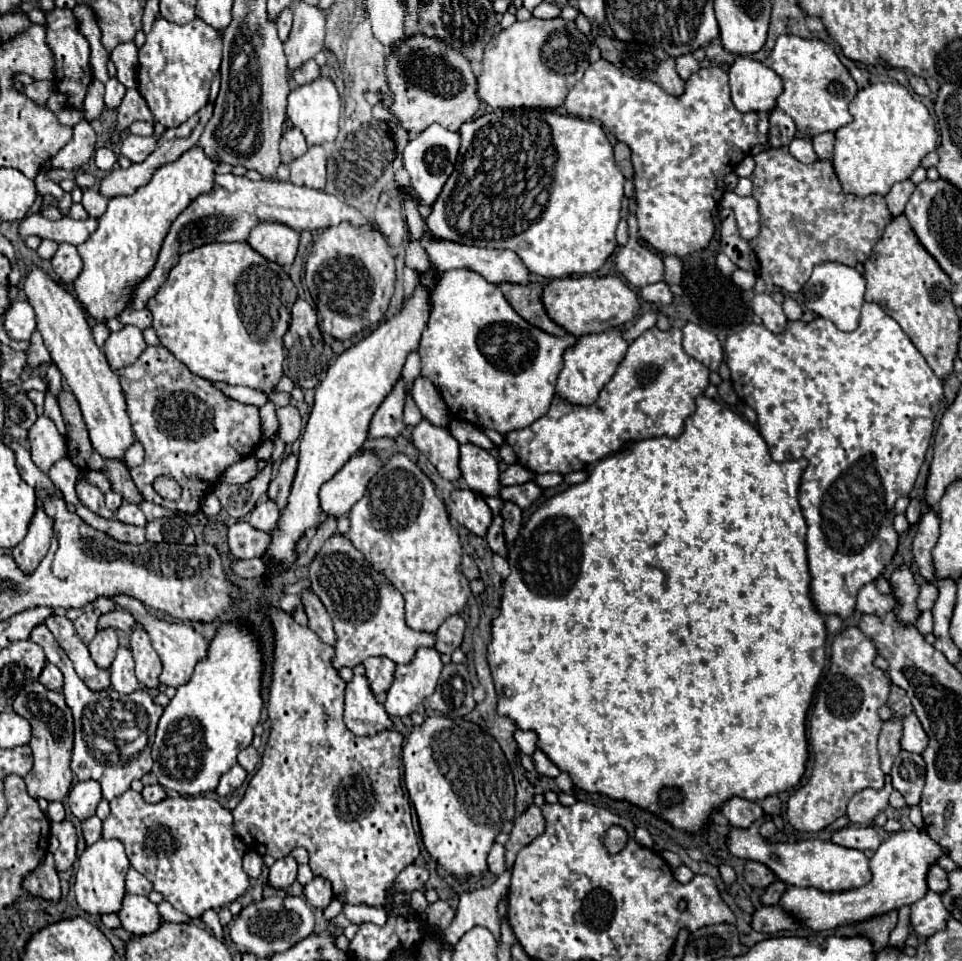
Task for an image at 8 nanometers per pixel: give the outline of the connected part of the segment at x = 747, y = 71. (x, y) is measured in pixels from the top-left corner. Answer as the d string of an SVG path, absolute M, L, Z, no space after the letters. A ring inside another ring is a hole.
M751 57L735 59L729 69L729 85L731 99L741 113L773 111L783 89L781 77L773 69Z

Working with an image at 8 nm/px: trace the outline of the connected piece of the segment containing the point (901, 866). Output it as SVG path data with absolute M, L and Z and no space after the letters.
M897 831L891 837L887 837L881 847L875 851L871 859L879 859L879 863L871 861L871 875L873 879L853 891L843 893L823 893L817 889L799 889L789 887L781 897L781 907L797 917L805 927L813 931L823 929L835 929L839 925L849 925L857 921L865 921L873 915L883 915L893 909L901 909L903 905L913 905L919 901L927 891L927 871L931 865L937 863L939 857L943 857L945 851L941 845L937 845L929 833L925 831Z

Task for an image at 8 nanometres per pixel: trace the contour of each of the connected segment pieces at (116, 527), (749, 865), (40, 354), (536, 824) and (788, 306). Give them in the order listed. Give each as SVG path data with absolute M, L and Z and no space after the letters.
M77 503L77 515L89 523L91 527L107 533L109 537L121 541L121 543L133 543L133 545L141 545L145 543L145 529L143 527L135 527L135 525L127 525L121 523L117 519L105 519L105 517L97 517L93 511L89 511L87 507L83 507L81 503Z
M747 861L747 863L745 863L745 881L747 881L751 887L765 889L765 887L769 887L775 879L777 879L775 873L773 873L767 865L757 863L757 861Z
M35 331L33 337L31 337L31 347L27 351L27 357L29 357L29 365L31 367L51 361L51 355L49 355L49 351L47 351L47 347L45 347L43 337L39 335L39 331Z
M531 805L525 813L521 813L515 819L515 825L513 825L513 831L511 831L511 839L505 845L507 847L507 867L511 867L515 857L517 857L517 853L525 845L529 845L535 837L539 837L543 831L545 831L543 813L541 813L539 807Z
M785 295L785 299L783 299L783 309L785 309L785 315L791 319L791 321L795 321L795 319L801 319L801 315L803 315L803 311L801 311L801 305L795 301L795 299L791 299L789 295Z

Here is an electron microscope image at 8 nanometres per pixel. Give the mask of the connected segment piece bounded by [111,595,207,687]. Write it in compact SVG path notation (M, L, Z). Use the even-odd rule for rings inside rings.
M117 595L111 597L117 605L121 605L125 611L129 611L135 621L139 625L143 625L143 629L149 633L149 639L153 643L153 649L159 653L161 663L163 663L163 671L159 675L159 683L165 687L181 687L185 685L185 681L189 681L189 677L193 675L193 667L197 665L199 659L203 659L207 655L207 641L201 633L197 633L189 623L171 623L171 621L163 621L155 615L151 615L145 605L133 597L125 597L125 595Z

